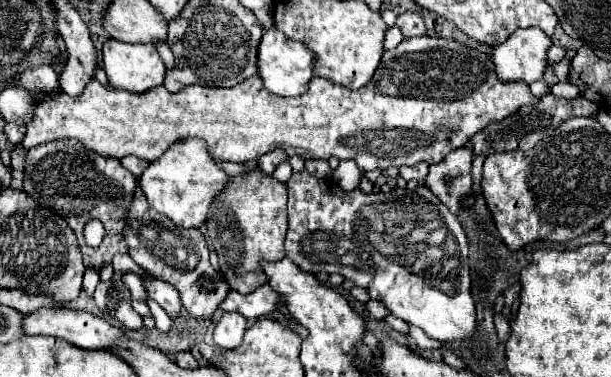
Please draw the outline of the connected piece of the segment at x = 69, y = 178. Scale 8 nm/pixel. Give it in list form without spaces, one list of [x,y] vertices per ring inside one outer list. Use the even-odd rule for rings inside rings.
[[[55,140],[29,150],[25,162],[27,164],[23,190],[37,204],[45,204],[47,208],[65,218],[65,222],[77,236],[85,268],[93,266],[101,270],[103,264],[111,262],[115,252],[129,252],[127,242],[123,238],[123,230],[137,182],[135,176],[129,170],[125,170],[119,160],[93,154],[91,150],[85,150],[85,146],[81,146],[81,142],[77,140]],[[93,218],[101,220],[105,226],[105,238],[97,248],[87,246],[83,238],[83,228]]]

